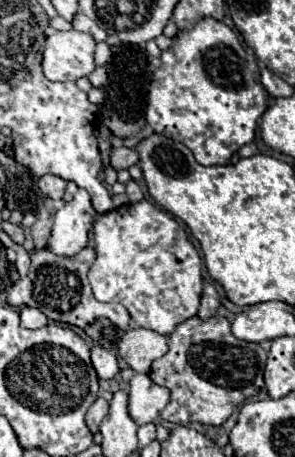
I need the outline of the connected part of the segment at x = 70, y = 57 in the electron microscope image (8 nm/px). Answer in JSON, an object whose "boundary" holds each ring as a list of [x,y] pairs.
{"boundary":[[[54,30],[46,36],[42,68],[48,80],[78,80],[88,76],[94,66],[94,38],[78,30]]]}

